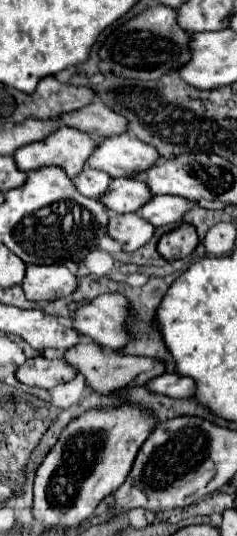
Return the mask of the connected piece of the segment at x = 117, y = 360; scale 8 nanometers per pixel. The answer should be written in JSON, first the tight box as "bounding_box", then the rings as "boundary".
{"bounding_box":[63,342,163,394],"boundary":[[[79,342],[75,346],[71,346],[69,350],[65,350],[63,356],[65,362],[69,362],[79,374],[83,374],[85,382],[89,388],[93,388],[99,394],[113,394],[119,392],[123,388],[133,388],[133,386],[143,386],[147,380],[159,376],[163,370],[163,364],[159,360],[153,358],[141,358],[141,356],[125,356],[121,352],[111,352],[105,348],[95,346],[93,342]]]}

